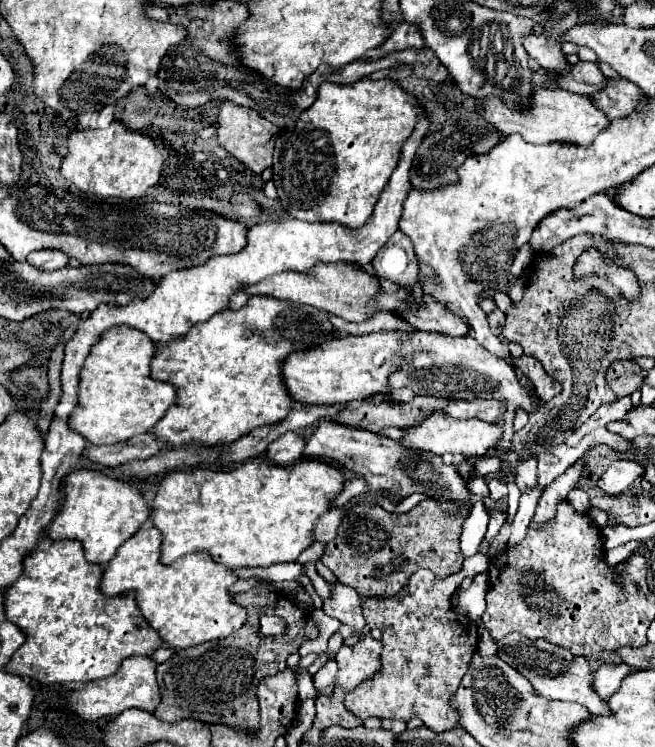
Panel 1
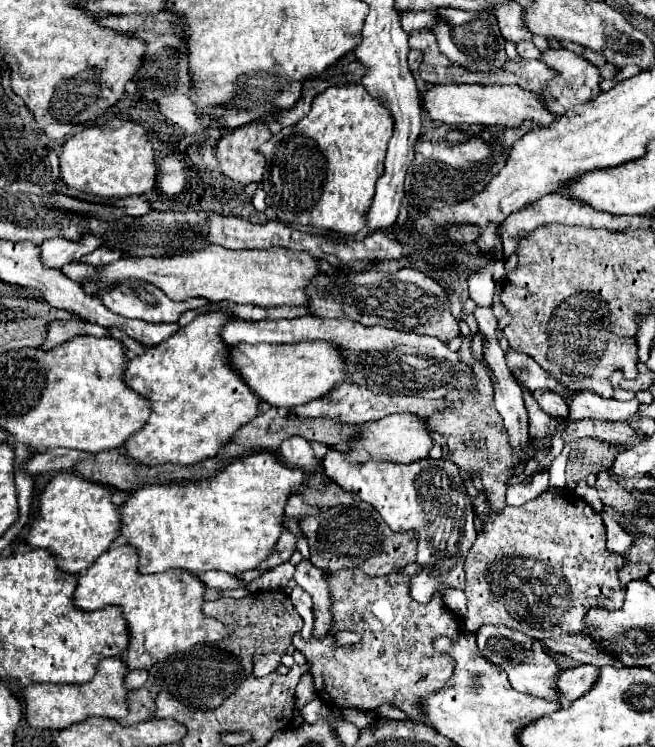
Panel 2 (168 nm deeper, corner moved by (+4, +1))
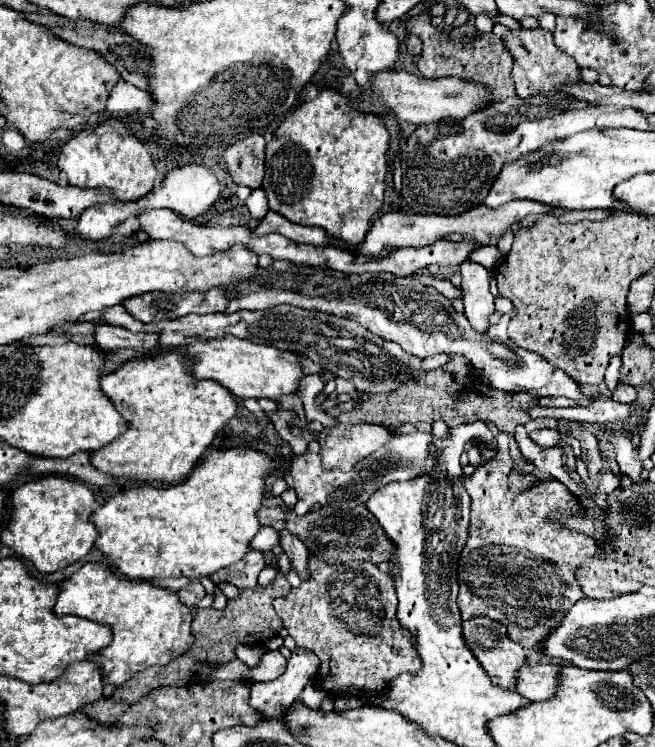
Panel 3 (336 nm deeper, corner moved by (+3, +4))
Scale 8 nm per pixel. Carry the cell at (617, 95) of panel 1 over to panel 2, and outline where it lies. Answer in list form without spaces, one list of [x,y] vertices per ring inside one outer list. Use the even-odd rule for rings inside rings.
[[[533,37],[533,43],[545,51],[541,61],[545,61],[547,65],[551,65],[559,75],[551,81],[551,85],[547,85],[547,89],[543,91],[543,97],[547,97],[547,101],[553,101],[553,109],[555,113],[565,113],[569,111],[571,107],[575,105],[585,105],[585,103],[591,103],[599,93],[601,93],[601,73],[595,65],[591,65],[589,61],[585,61],[583,57],[567,51],[567,49],[549,49],[549,43],[547,39],[543,37]]]

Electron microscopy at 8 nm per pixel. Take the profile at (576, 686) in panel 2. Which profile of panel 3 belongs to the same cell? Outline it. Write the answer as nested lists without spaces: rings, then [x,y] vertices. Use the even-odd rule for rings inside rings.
[[[524,666],[516,674],[516,692],[528,700],[540,702],[550,698],[556,692],[556,678],[560,666]]]

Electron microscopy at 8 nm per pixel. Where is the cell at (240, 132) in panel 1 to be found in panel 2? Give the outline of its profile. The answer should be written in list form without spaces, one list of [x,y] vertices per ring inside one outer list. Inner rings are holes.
[[[259,121],[225,133],[217,143],[219,169],[227,169],[225,175],[241,185],[249,185],[253,181],[259,183],[265,169],[265,157],[259,147],[271,137],[273,133],[267,123]]]

